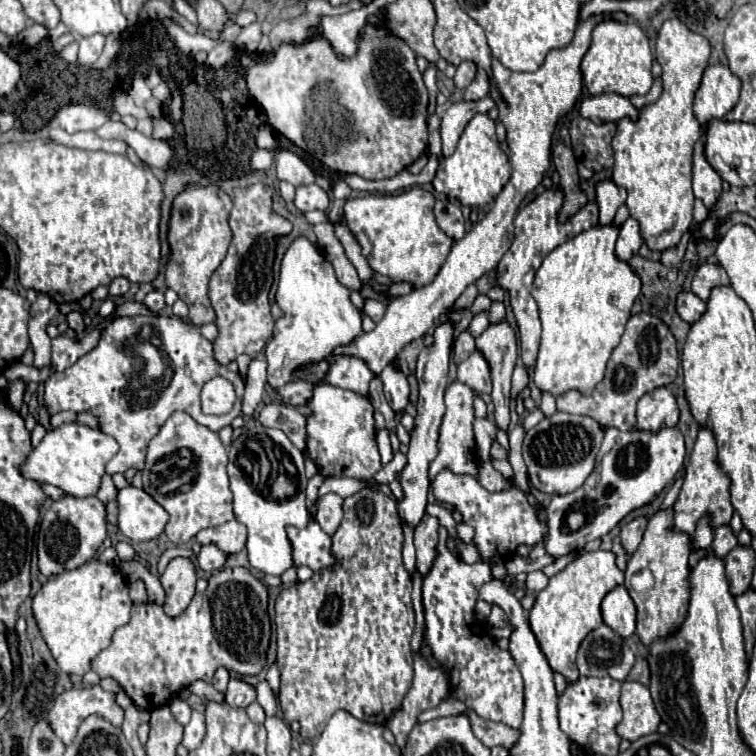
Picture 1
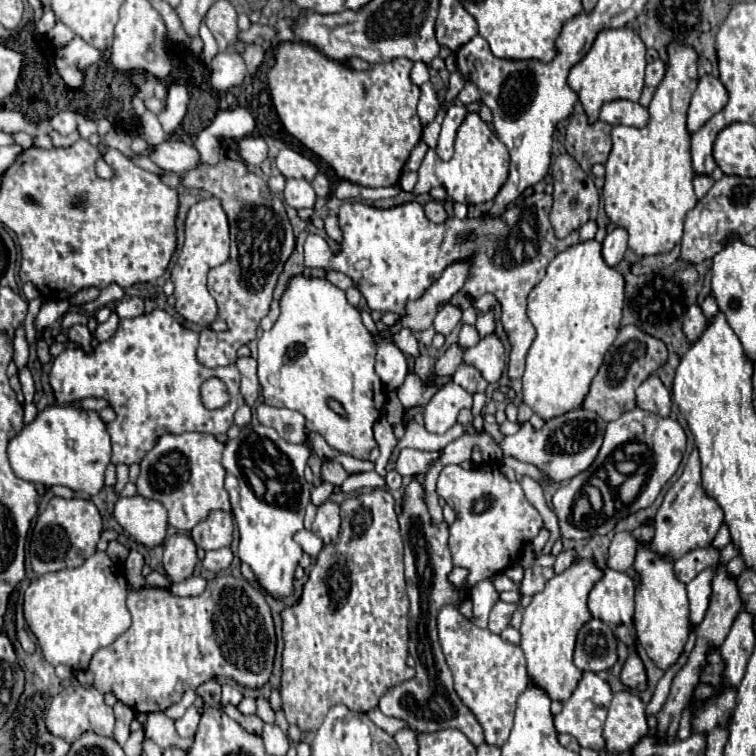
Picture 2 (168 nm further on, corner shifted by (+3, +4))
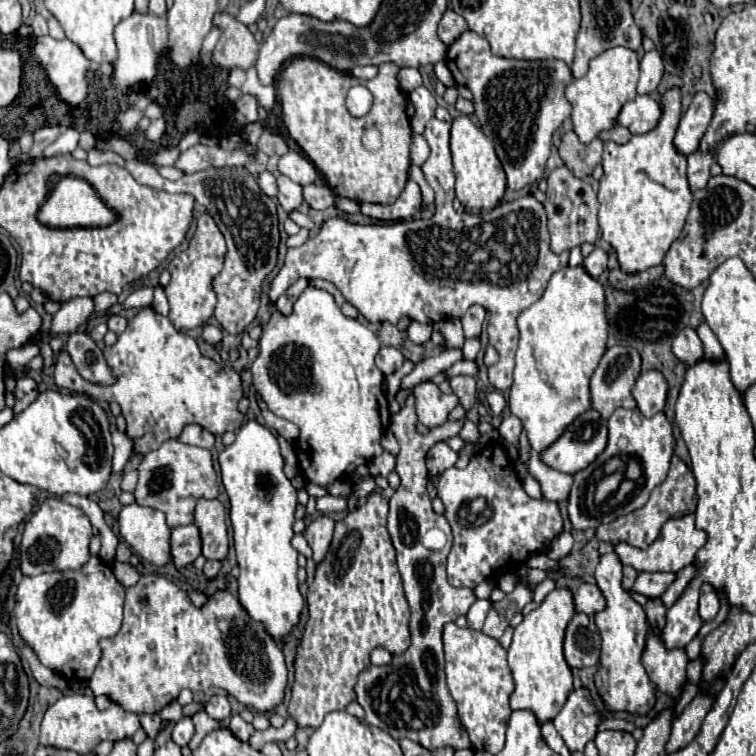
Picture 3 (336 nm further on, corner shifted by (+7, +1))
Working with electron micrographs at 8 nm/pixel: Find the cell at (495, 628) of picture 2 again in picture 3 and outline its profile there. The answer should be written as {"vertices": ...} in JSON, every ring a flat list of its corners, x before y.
{"vertices":[[517,584,515,590,511,594,507,594,501,602,495,602,485,618,485,626,483,632,491,638,501,638,501,634,505,632,505,628,509,626,511,618,517,612,523,610,523,606,527,602,533,600,533,590,529,590,525,584]]}

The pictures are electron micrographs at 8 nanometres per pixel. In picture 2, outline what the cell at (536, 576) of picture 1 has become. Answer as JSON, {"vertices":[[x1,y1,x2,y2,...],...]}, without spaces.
{"vertices":[[499,575,499,577,495,579,495,587,497,587,499,593,501,593,501,591,519,591,519,583,511,581,507,575]]}

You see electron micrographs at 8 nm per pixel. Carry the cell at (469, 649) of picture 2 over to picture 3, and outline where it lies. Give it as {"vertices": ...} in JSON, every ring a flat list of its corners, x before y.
{"vertices":[[445,624,443,644,447,688,457,704,461,726,471,738,471,750,491,754,501,752,511,716,509,694,513,692,513,676,507,666,507,652,495,638,489,638,483,632,475,632,471,628,459,628,455,624]]}

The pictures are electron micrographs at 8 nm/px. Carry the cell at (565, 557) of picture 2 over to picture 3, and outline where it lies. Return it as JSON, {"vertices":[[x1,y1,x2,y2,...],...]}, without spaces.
{"vertices":[[545,578,545,580,543,580,543,582,533,590,533,602,539,604,539,602,541,602,541,600,543,600,543,598,553,590,553,588,555,588,555,582,553,582,551,578]]}

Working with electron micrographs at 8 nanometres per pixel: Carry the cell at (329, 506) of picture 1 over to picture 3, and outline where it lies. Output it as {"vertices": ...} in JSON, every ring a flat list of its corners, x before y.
{"vertices":[[319,516,319,518,311,520,307,530,305,530,305,538,313,550,313,562,315,564,319,564,329,550,333,526,335,526,335,522,329,516]]}

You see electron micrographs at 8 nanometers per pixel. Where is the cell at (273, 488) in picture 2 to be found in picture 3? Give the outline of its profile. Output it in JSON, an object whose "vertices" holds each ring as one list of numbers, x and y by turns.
{"vertices":[[247,420,239,428,235,442,219,454,219,466,231,500,229,518,241,568,239,602,255,622,263,624,273,640,281,642,303,612,303,596,297,586,297,550,291,546,297,490,283,474,277,436,257,420]]}

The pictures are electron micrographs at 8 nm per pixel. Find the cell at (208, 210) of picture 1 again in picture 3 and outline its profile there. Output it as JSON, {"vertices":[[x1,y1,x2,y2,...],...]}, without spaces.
{"vertices":[[207,212,201,214,189,248,169,262,171,280,165,286,165,294,167,294,169,306,171,306,169,320,173,322,173,326,177,330,191,330,191,328,203,326,213,316,215,302,217,302,217,296,213,292,213,278,221,272,225,250,227,250,225,238,219,232,213,218]]}

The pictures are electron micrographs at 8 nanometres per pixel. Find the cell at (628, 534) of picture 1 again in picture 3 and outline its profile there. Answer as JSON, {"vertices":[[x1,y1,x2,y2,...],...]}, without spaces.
{"vertices":[[611,552,601,556,599,566,595,568,595,580,607,600,607,606,603,612,597,612,593,616,603,638,599,666,595,672,595,686,599,696,603,698,607,712,629,712,635,716,643,716,655,706,655,688,649,682,649,676,641,664,649,622,643,606,637,604,621,586,621,576,621,562,617,554]]}

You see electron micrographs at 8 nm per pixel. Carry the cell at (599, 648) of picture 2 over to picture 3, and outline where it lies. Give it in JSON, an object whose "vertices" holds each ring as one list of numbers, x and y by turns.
{"vertices":[[575,614,565,630,565,660,571,668,595,666,601,654,601,636,587,614]]}

